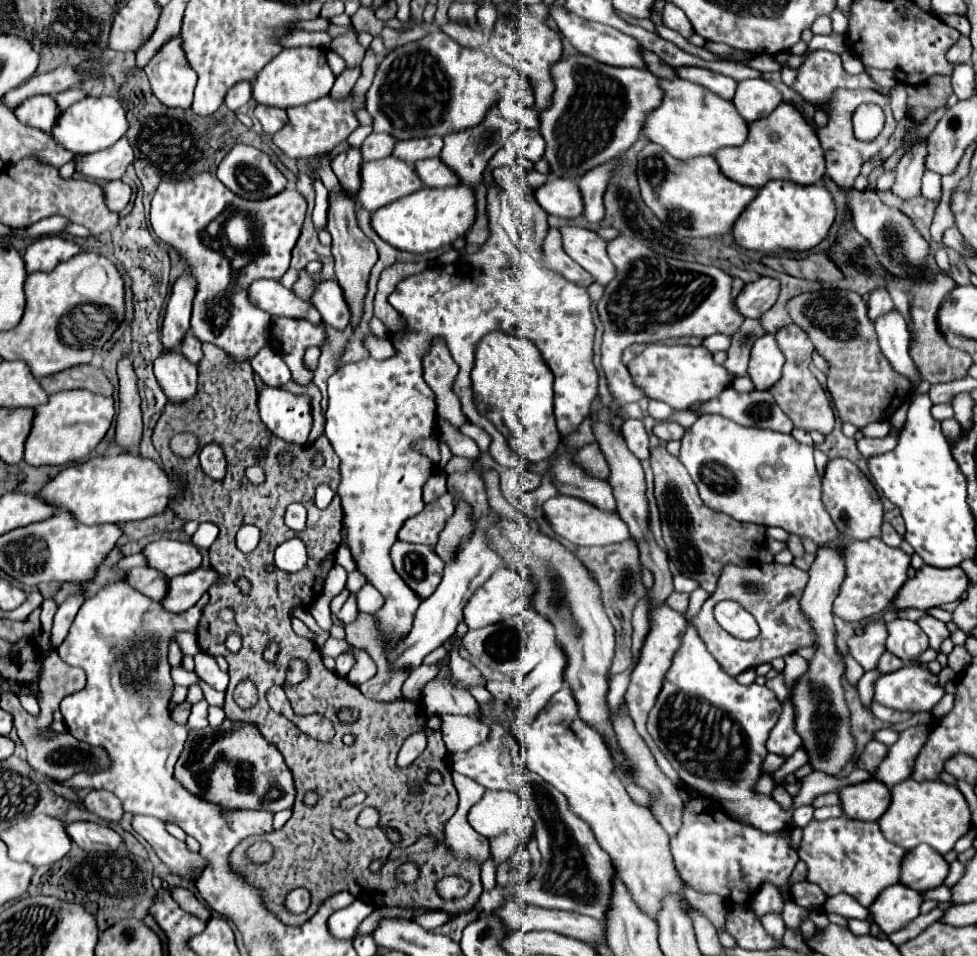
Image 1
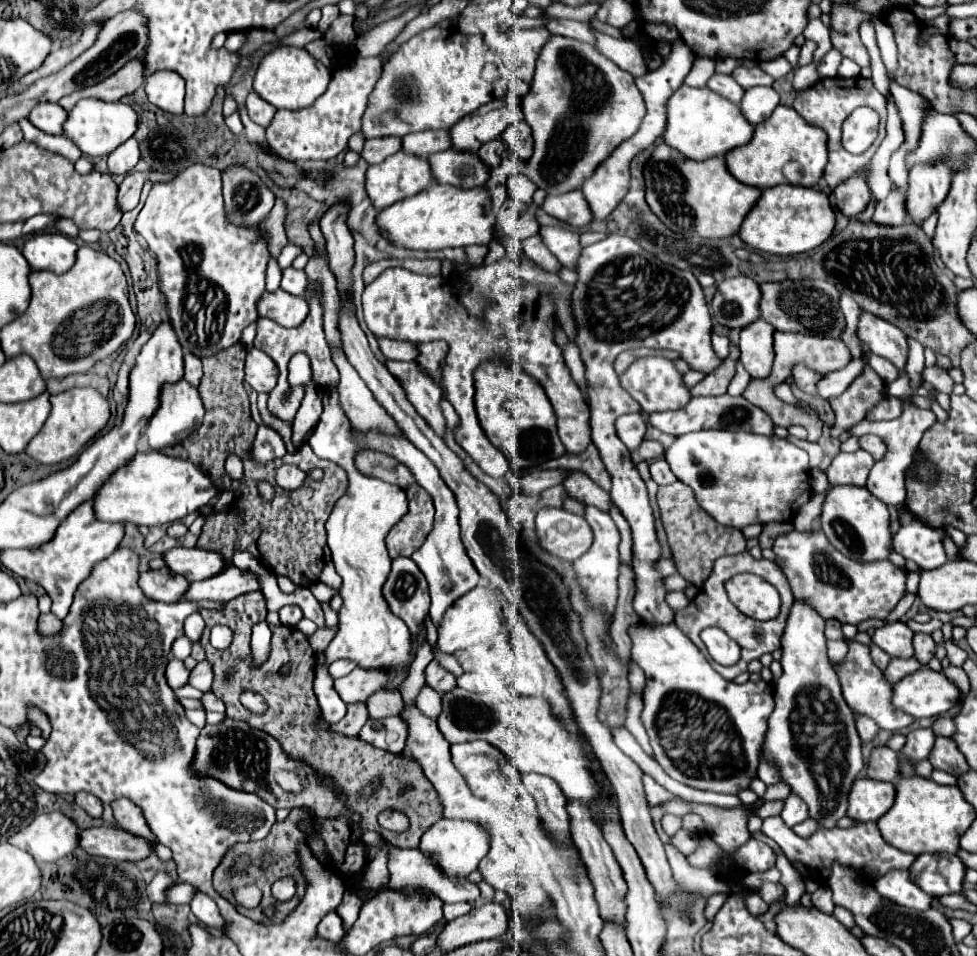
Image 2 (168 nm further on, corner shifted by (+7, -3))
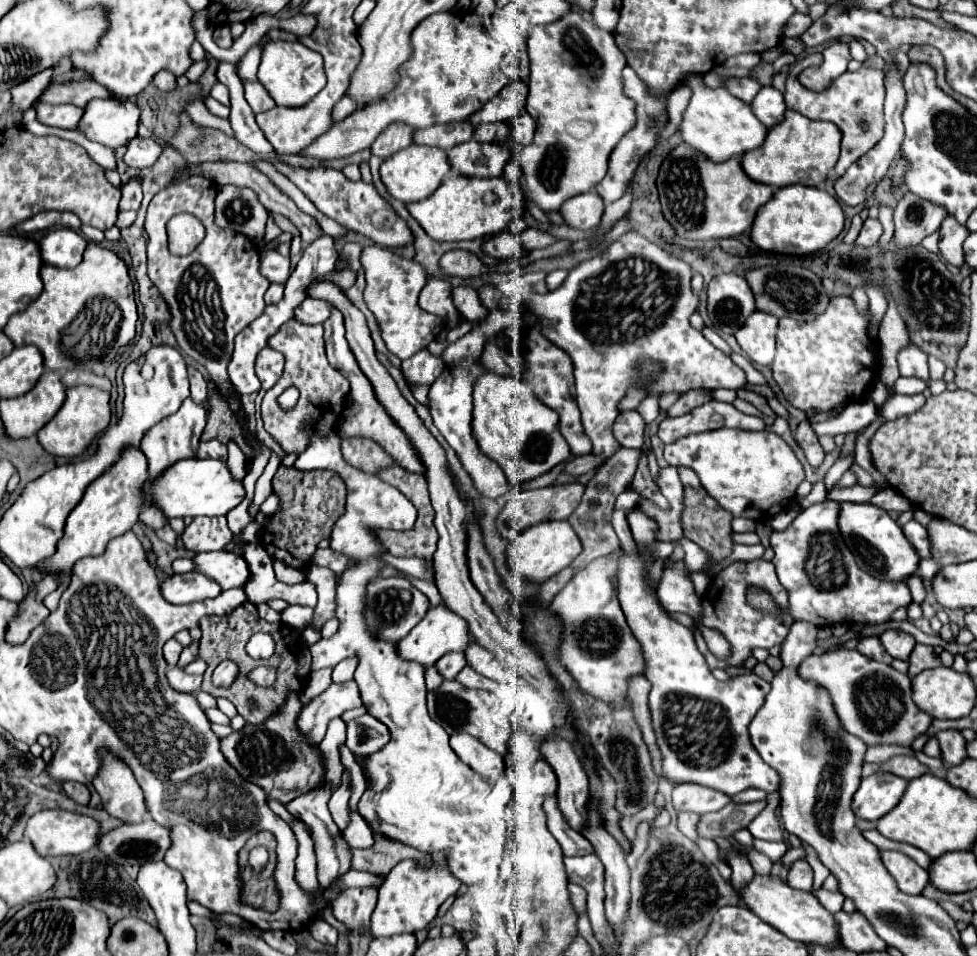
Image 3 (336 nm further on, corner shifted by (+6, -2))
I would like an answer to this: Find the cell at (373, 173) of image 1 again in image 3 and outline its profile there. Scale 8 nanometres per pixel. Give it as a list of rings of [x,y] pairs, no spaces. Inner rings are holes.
[[[417,144],[403,148],[395,156],[389,156],[379,168],[379,176],[387,192],[401,202],[417,202],[431,196],[449,172],[451,172],[451,166],[447,162],[445,150],[431,148],[431,146],[417,146]]]

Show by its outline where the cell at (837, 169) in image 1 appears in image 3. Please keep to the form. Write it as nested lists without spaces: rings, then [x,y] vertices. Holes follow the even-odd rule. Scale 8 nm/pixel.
[[[807,56],[789,70],[785,84],[787,86],[785,104],[787,108],[811,120],[827,120],[839,126],[839,130],[843,132],[841,156],[835,166],[835,176],[839,178],[855,160],[859,160],[867,150],[871,150],[883,138],[883,72],[867,70],[867,68],[859,68],[857,72],[845,72],[839,78],[835,78],[825,90],[815,92],[799,82],[799,74],[803,70],[807,70]]]

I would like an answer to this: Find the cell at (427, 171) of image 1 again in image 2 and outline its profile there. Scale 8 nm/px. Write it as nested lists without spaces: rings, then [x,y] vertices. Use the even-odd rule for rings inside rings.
[[[448,149],[434,153],[430,159],[434,177],[438,183],[448,183],[454,187],[480,187],[488,181],[490,169],[478,161],[476,153],[462,153],[458,149]]]

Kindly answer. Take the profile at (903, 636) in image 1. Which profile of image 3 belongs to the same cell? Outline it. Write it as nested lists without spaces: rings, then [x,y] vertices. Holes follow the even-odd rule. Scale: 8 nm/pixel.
[[[885,630],[879,640],[883,642],[885,650],[899,660],[907,660],[913,646],[915,646],[915,638],[903,630]]]

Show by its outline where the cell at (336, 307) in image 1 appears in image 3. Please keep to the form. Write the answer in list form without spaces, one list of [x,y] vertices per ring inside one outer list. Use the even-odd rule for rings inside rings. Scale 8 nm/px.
[[[261,250],[261,272],[269,282],[285,284],[291,276],[289,258],[281,256],[279,252],[263,252]]]

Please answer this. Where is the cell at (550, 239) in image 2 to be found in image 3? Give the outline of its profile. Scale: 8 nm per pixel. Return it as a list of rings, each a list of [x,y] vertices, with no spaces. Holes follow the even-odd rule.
[[[527,228],[525,232],[521,232],[519,236],[519,242],[525,250],[535,250],[535,248],[547,248],[551,246],[553,242],[557,242],[557,238],[545,230],[539,230],[539,228]]]

